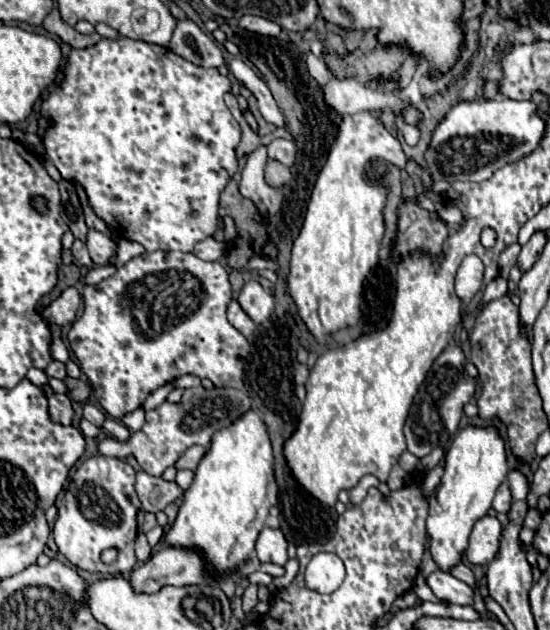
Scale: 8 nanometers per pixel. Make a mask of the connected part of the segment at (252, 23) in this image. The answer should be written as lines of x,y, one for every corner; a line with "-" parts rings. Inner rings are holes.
243,16
239,20
239,26
249,30
249,32
261,34
261,36
279,36
279,32
281,32
279,24
275,24
271,20
265,20
261,16

